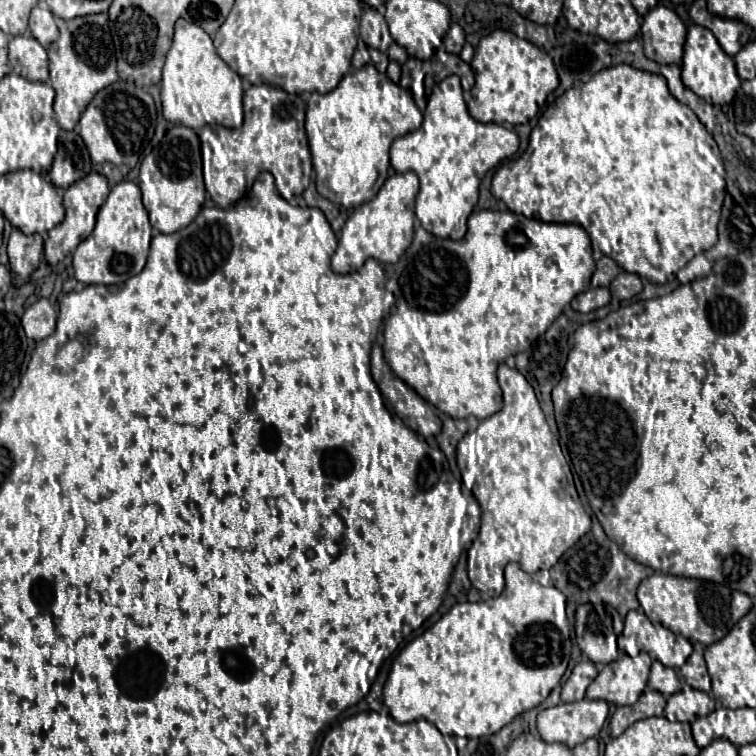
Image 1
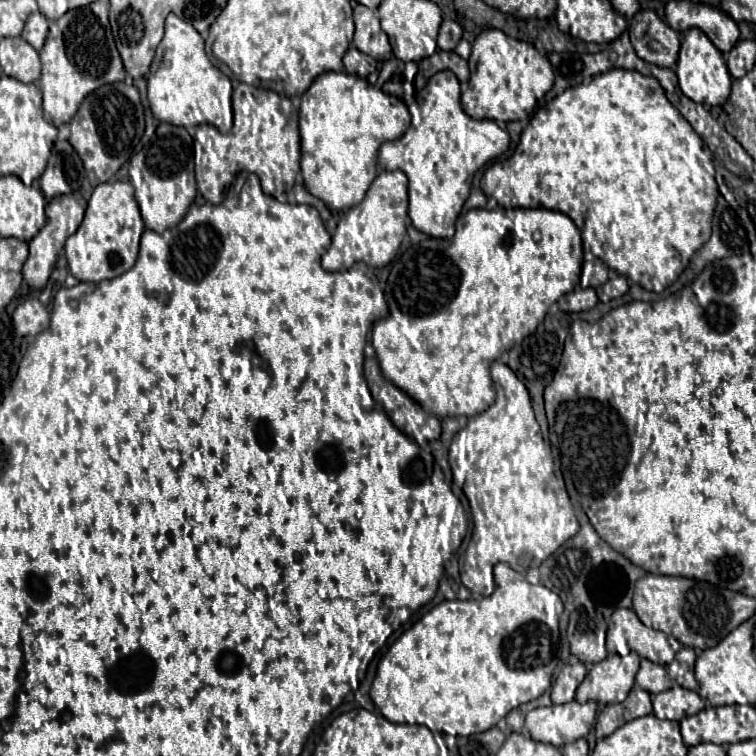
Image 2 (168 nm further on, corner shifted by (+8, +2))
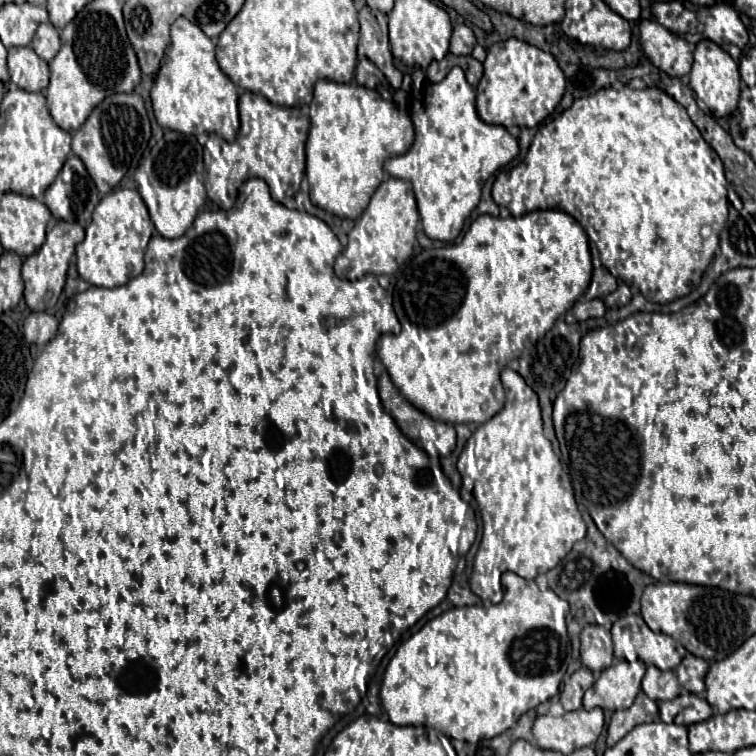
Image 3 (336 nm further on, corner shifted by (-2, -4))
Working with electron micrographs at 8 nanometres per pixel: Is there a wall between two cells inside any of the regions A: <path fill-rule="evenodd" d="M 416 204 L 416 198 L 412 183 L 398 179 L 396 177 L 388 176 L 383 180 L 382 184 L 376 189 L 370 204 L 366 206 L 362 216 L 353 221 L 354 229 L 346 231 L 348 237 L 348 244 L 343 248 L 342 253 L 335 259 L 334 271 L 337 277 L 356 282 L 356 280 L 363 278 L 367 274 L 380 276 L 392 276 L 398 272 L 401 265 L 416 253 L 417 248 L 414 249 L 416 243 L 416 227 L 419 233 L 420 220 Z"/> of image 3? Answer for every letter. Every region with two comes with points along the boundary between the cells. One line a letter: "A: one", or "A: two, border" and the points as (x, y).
A: one

